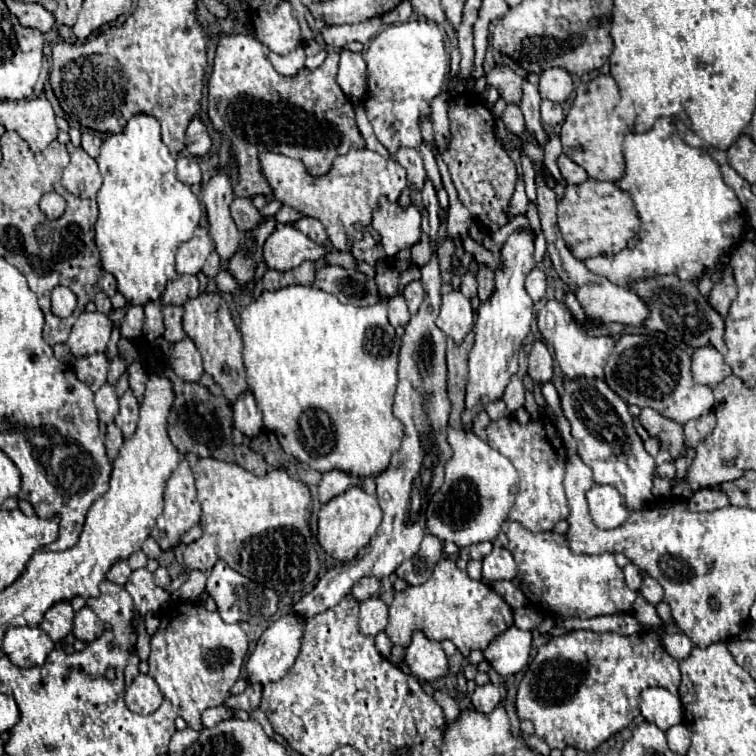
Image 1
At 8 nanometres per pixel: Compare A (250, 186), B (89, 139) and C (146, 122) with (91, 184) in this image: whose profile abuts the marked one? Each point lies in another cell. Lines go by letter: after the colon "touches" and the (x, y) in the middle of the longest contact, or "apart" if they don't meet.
A: apart
B: touches (87, 153)
C: touches (101, 178)

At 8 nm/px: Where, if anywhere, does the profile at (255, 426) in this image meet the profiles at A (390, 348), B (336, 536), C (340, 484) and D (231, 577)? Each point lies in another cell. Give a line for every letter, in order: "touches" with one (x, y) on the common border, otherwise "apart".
A: touches (258, 408)
B: apart
C: apart
D: apart

